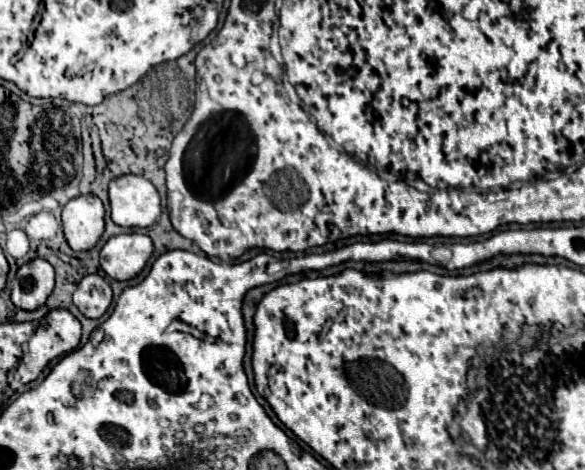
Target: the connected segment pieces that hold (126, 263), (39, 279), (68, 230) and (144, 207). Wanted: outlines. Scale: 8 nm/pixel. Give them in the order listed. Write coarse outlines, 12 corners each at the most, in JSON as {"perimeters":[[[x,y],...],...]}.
{"perimeters":[[[142,233],[114,235],[100,251],[108,277],[134,279],[154,253]],[[34,259],[16,271],[12,303],[34,311],[54,286],[54,267]],[[96,195],[62,209],[64,235],[74,251],[92,249],[104,233]],[[140,175],[110,183],[112,221],[150,227],[160,195]]]}

